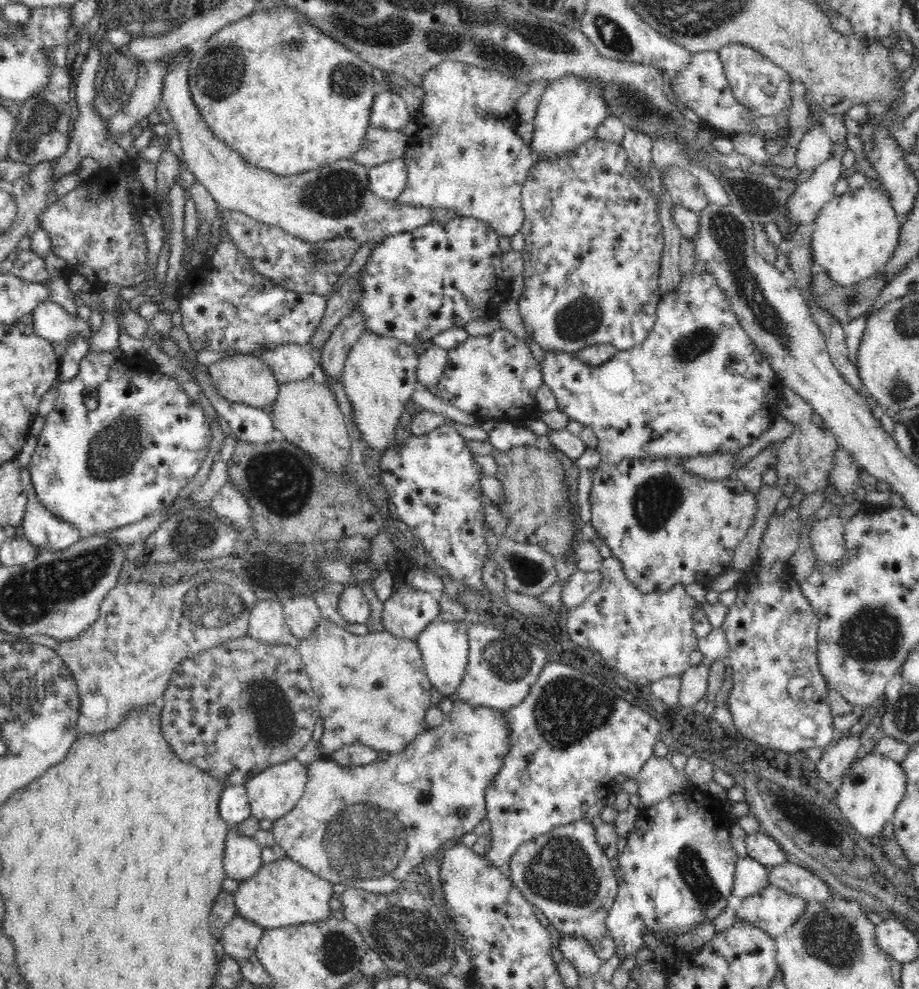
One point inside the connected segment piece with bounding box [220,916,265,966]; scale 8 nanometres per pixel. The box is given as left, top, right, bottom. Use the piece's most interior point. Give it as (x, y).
(240, 937)

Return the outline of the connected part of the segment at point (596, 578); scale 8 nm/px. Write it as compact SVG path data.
M582 570L575 571L565 582L561 592L561 602L569 609L580 606L589 594L600 586L602 577L599 570L586 572Z

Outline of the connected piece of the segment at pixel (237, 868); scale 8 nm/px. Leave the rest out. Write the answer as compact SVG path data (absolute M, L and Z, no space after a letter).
M230 827L230 832L225 842L223 858L224 869L226 869L226 876L239 881L249 879L253 874L256 874L256 871L263 863L261 852L262 847L256 841L254 841L253 838L243 836L242 834L239 834L235 827Z

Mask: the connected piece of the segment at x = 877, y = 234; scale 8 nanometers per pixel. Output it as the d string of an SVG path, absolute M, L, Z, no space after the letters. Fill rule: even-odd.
M869 186L835 195L818 212L814 223L816 230L811 241L814 264L828 272L832 282L842 287L878 276L900 242L902 224L898 221L890 195Z

